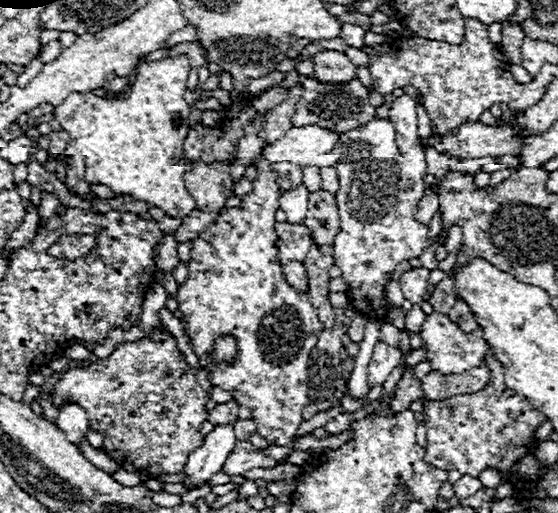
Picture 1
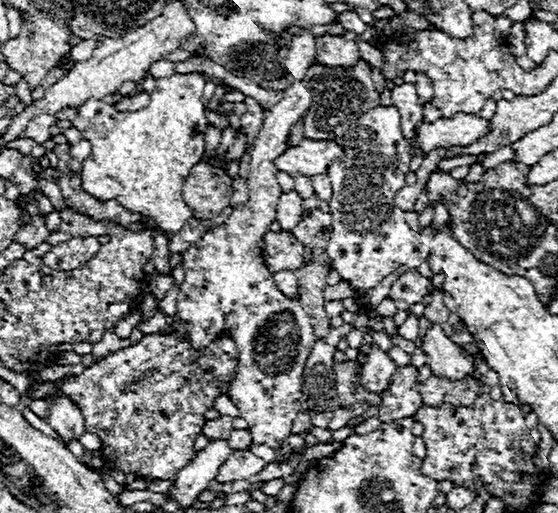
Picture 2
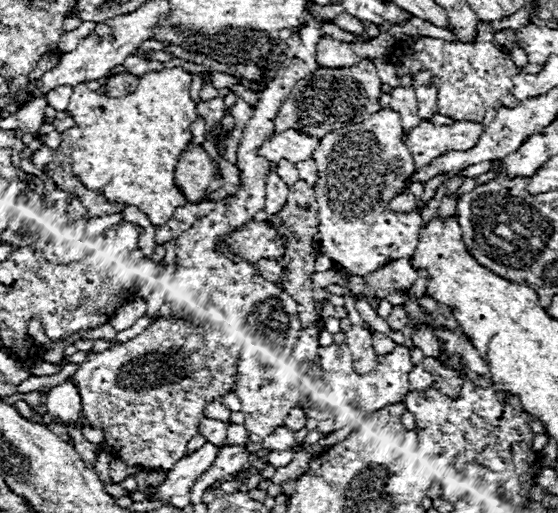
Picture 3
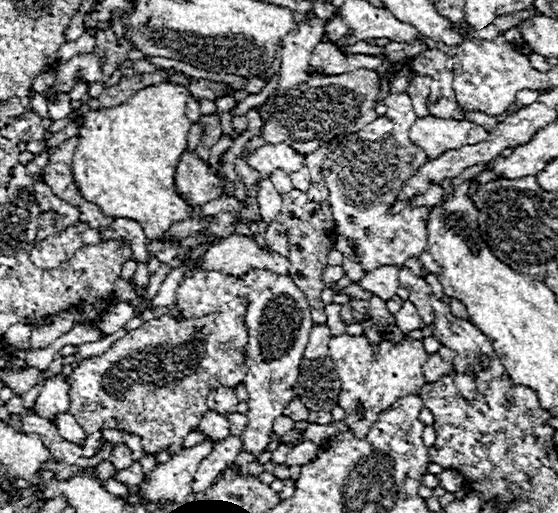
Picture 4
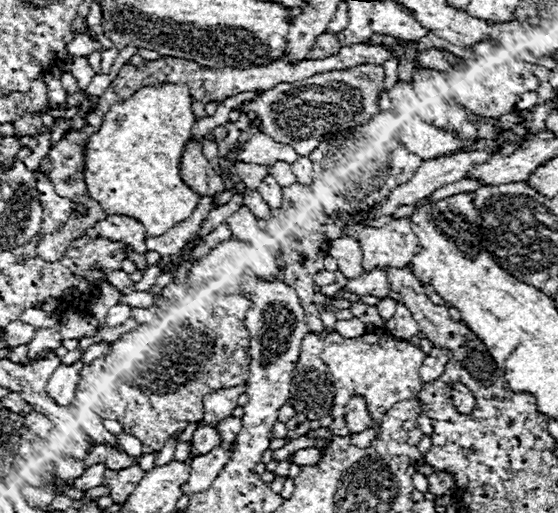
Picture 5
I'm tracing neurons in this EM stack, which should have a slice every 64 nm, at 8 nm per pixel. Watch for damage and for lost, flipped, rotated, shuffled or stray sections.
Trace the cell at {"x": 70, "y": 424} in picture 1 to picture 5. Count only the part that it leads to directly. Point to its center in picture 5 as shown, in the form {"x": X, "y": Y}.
{"x": 61, "y": 388}

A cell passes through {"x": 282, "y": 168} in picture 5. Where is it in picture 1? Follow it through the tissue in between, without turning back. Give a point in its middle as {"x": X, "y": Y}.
{"x": 312, "y": 178}

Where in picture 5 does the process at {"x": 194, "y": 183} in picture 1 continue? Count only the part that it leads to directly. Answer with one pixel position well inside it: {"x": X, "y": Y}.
{"x": 195, "y": 168}

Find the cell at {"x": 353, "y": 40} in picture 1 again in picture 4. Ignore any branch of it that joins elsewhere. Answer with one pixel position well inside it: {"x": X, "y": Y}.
{"x": 335, "y": 29}

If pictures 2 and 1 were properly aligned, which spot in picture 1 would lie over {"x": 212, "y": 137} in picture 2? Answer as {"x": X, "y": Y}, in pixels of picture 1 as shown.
{"x": 194, "y": 128}

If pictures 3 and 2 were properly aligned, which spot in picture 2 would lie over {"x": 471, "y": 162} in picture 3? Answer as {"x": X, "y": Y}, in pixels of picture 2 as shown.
{"x": 469, "y": 156}

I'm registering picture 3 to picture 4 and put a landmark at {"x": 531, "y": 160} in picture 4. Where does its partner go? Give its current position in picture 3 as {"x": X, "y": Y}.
{"x": 517, "y": 165}

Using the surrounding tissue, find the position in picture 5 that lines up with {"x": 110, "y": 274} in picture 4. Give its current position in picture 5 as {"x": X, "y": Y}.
{"x": 114, "y": 270}

